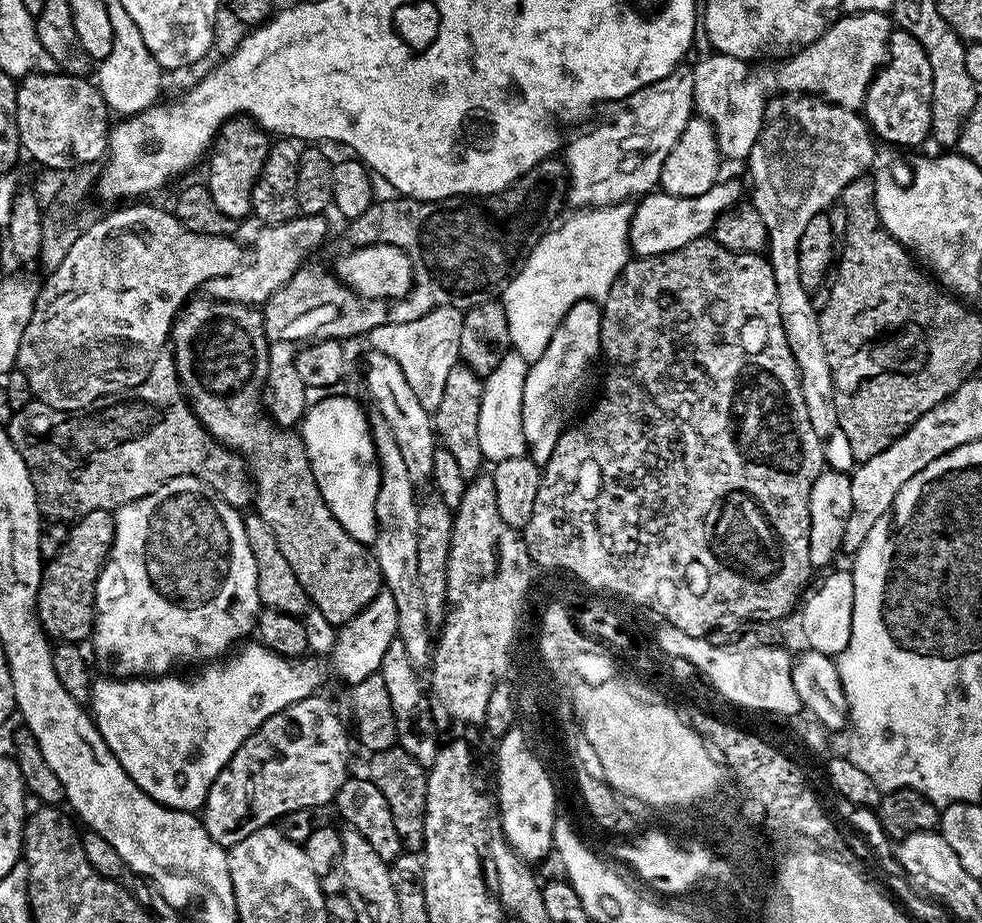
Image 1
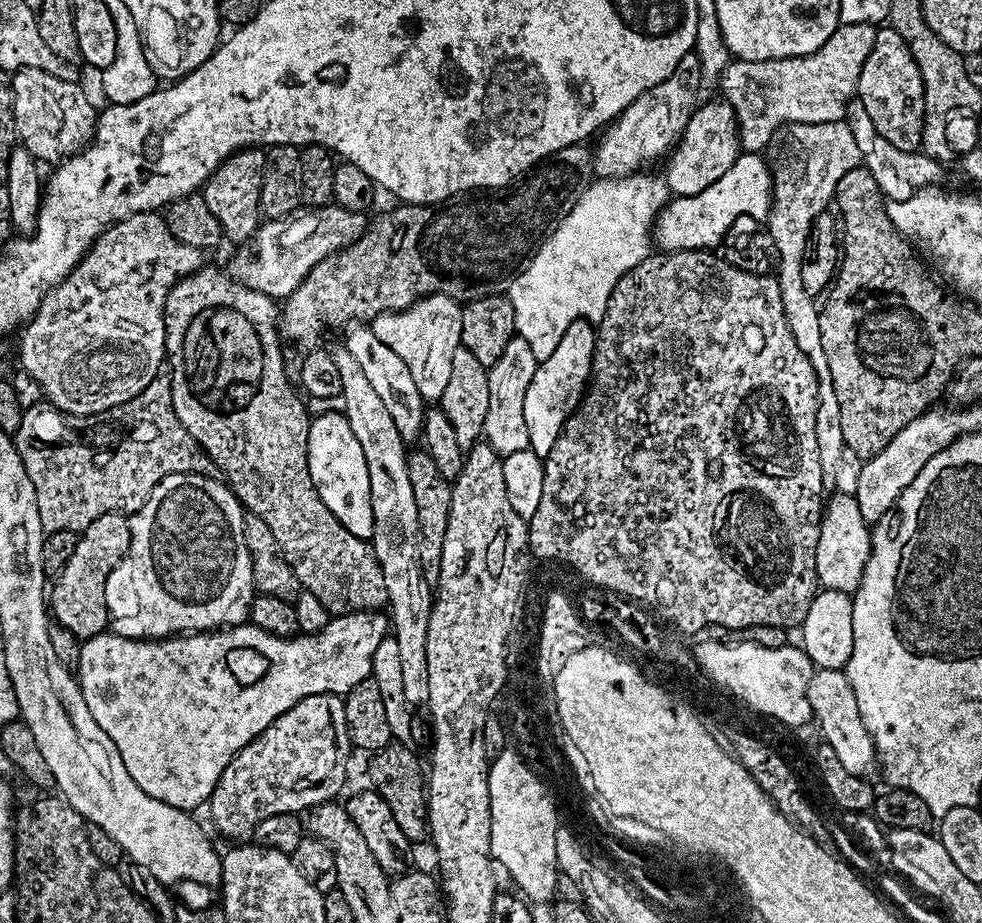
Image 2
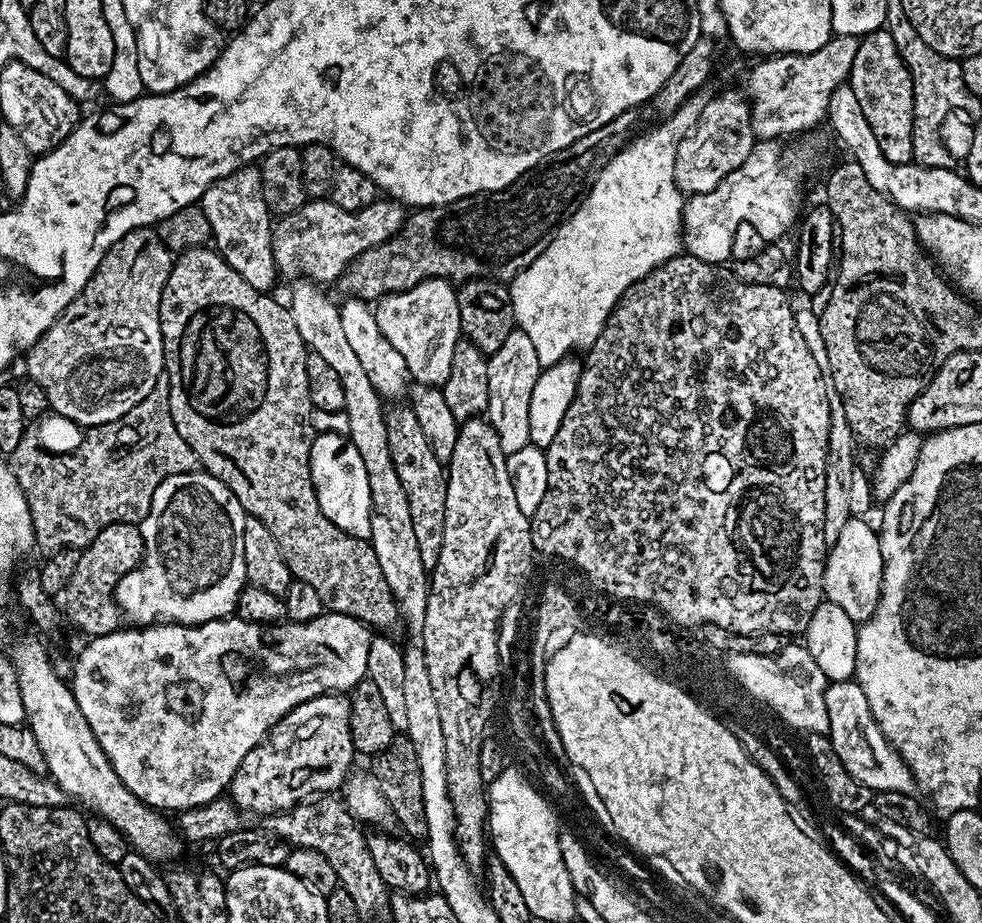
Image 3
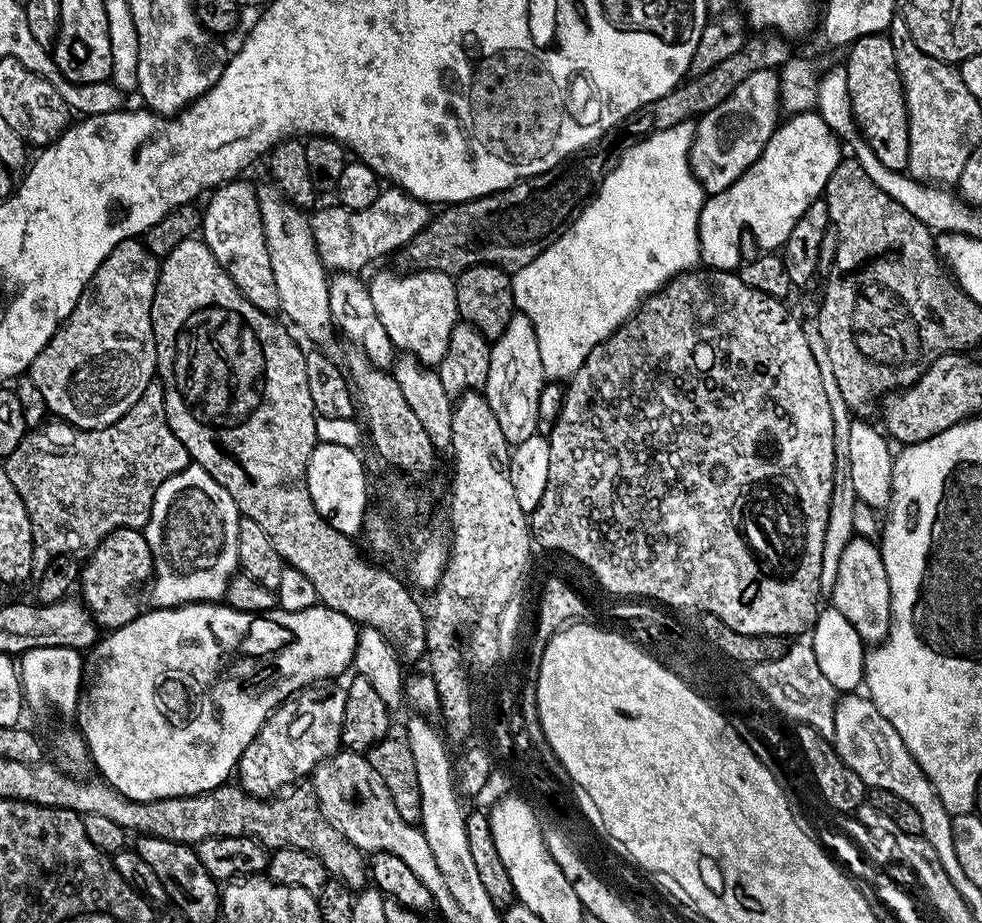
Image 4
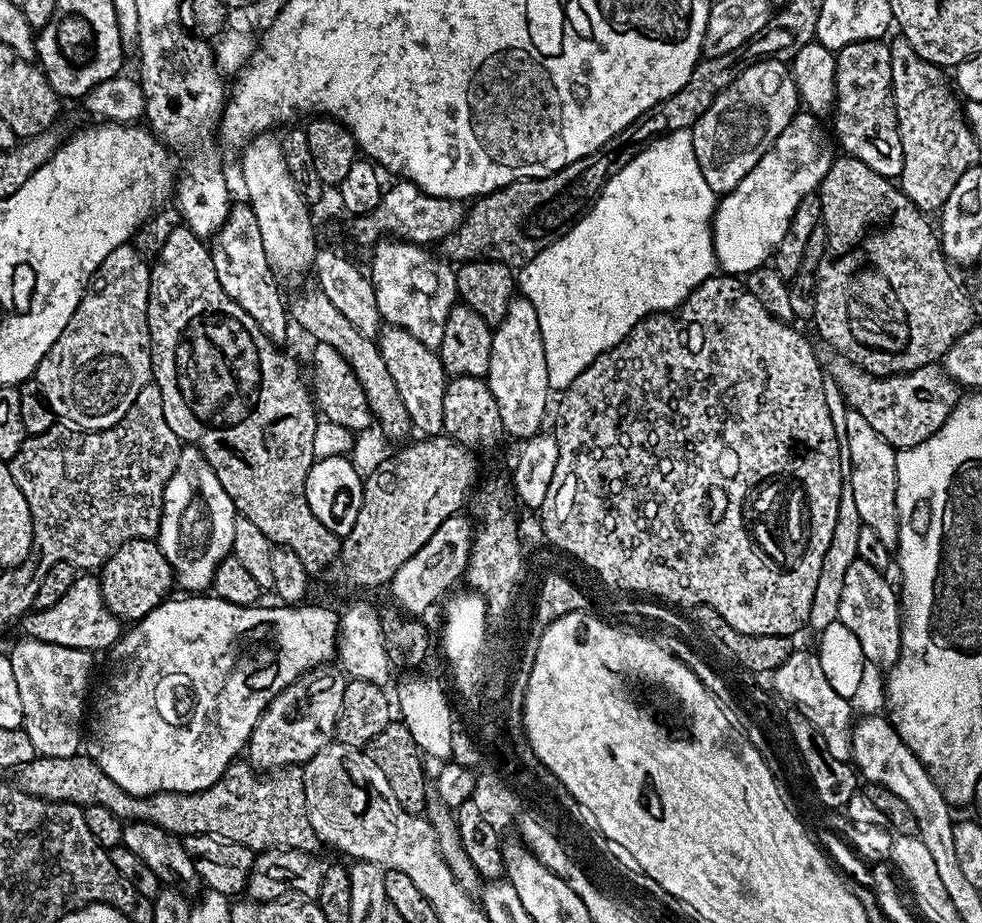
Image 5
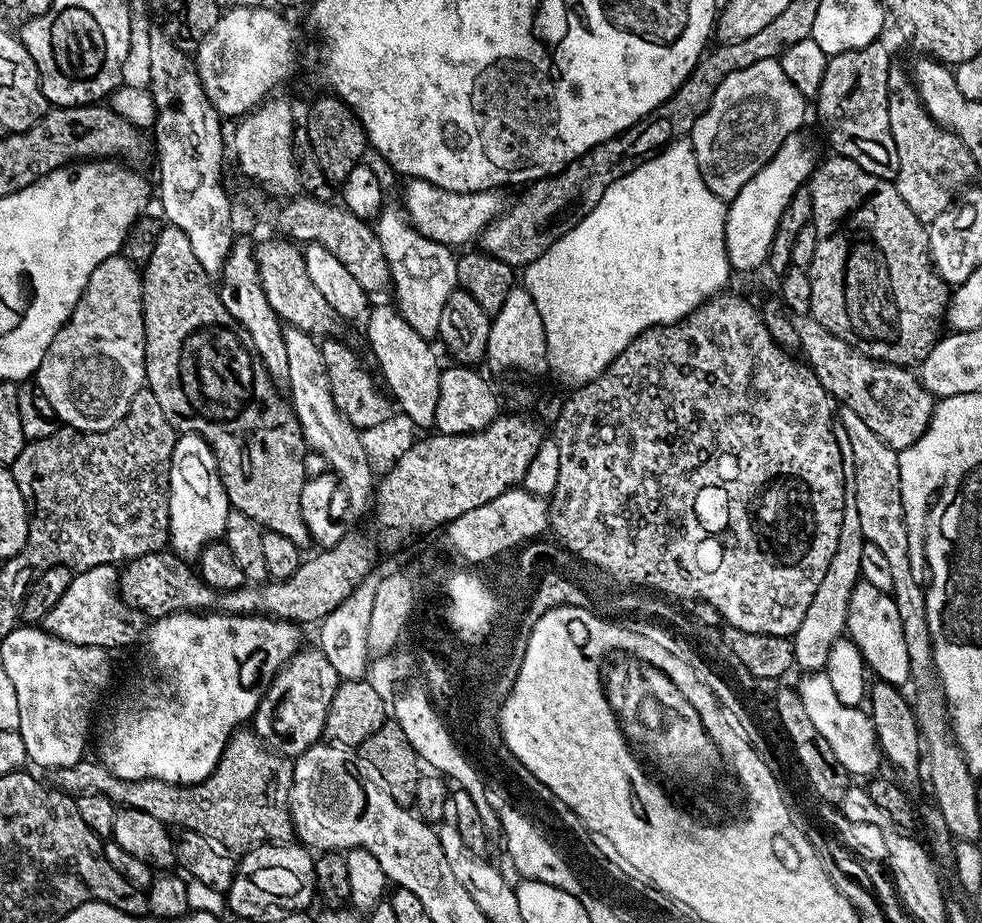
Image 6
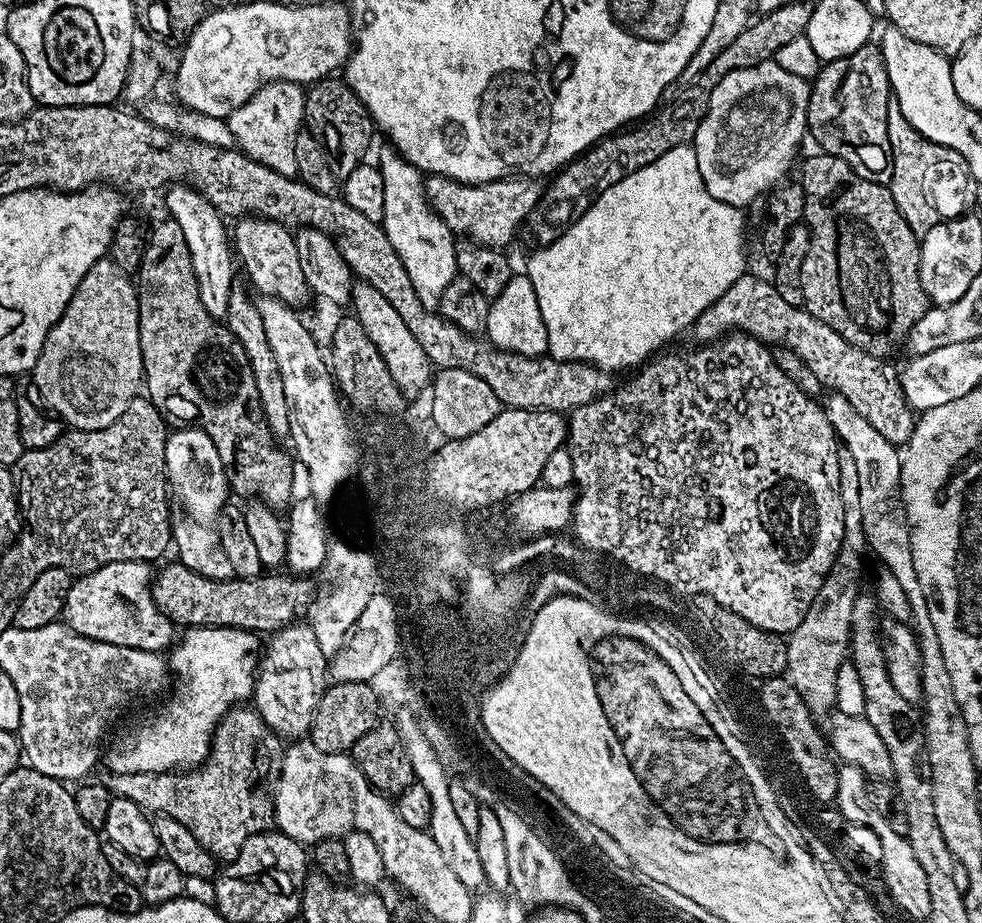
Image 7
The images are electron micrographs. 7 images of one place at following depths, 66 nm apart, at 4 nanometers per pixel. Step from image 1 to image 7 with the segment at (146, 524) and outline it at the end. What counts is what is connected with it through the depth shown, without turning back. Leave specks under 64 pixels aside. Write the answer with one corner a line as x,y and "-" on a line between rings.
199,426
177,428
180,428
177,432
176,429
169,431
166,442
164,471
167,479
174,485
175,495
176,492
180,495
180,500
184,503
183,511
187,515
205,522
215,521
223,513
229,503
228,496
230,497
222,458
218,458
218,446
210,442
210,434
206,434

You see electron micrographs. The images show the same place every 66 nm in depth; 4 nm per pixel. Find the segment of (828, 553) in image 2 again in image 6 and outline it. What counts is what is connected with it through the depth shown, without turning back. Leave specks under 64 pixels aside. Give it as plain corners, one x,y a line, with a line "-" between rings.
861,579
850,594
847,635
858,646
867,671
876,675
877,681
904,686
912,679
910,653
906,650
906,634
902,634
902,618
898,606
889,593
878,590

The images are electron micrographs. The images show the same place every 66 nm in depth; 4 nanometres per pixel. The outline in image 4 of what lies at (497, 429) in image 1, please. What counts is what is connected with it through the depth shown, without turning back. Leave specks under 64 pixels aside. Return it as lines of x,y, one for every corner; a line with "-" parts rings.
513,314
510,326
492,344
490,358
490,374
486,378
482,393
494,410
494,418
498,418
498,426
502,426
502,434
506,434
509,446
518,445
526,438
537,435
542,421
538,414
538,402
544,389
546,377
542,370
542,354
538,354
538,338
534,334
534,326
530,318
523,314

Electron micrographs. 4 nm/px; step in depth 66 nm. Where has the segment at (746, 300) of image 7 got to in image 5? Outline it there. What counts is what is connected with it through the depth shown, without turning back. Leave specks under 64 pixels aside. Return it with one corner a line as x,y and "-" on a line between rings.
832,354
826,360
826,372
843,394
845,405
851,411
862,414
879,436
897,450
926,442
926,438
933,436
946,418
950,418
962,399
956,381
936,364
927,364
925,368
906,372
903,376
875,376
846,357

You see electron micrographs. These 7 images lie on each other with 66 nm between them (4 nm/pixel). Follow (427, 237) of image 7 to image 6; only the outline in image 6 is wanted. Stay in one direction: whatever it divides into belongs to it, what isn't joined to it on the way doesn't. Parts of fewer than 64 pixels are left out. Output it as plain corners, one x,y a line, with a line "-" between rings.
381,212
374,224
376,237
382,242
382,250
388,259
394,288
396,284
394,304
415,332
432,338
438,333
438,322
442,322
442,306
446,306
446,298
458,288
457,257
452,256
453,249
449,245
426,238
411,224
407,215
397,212

